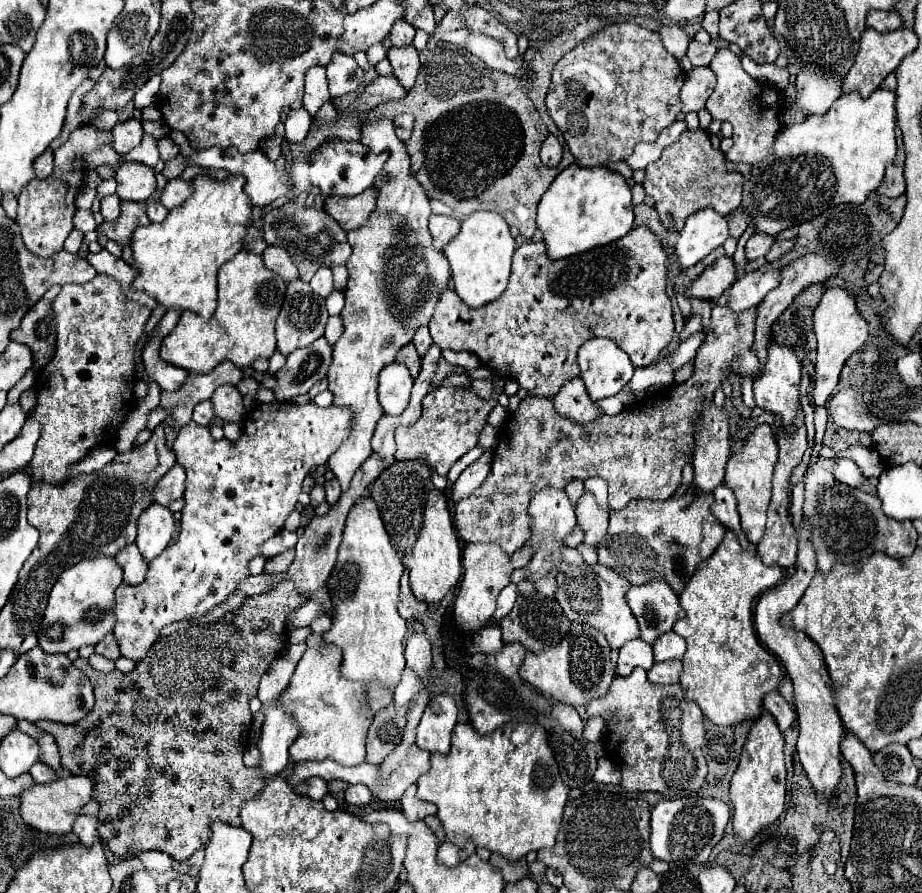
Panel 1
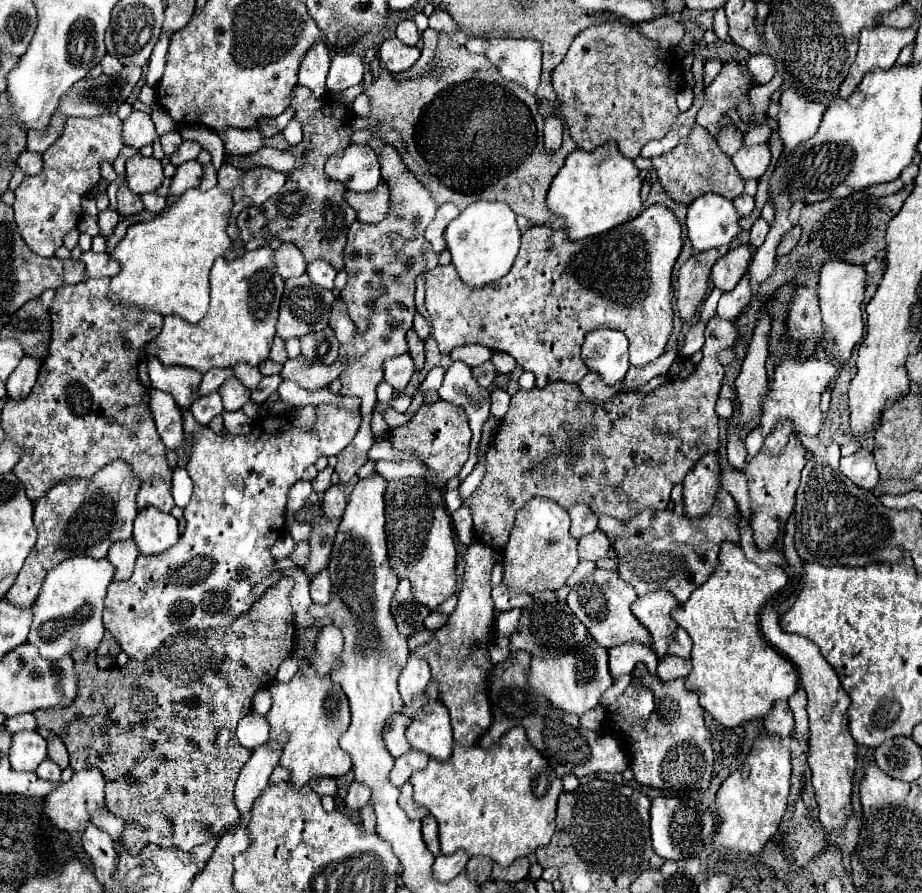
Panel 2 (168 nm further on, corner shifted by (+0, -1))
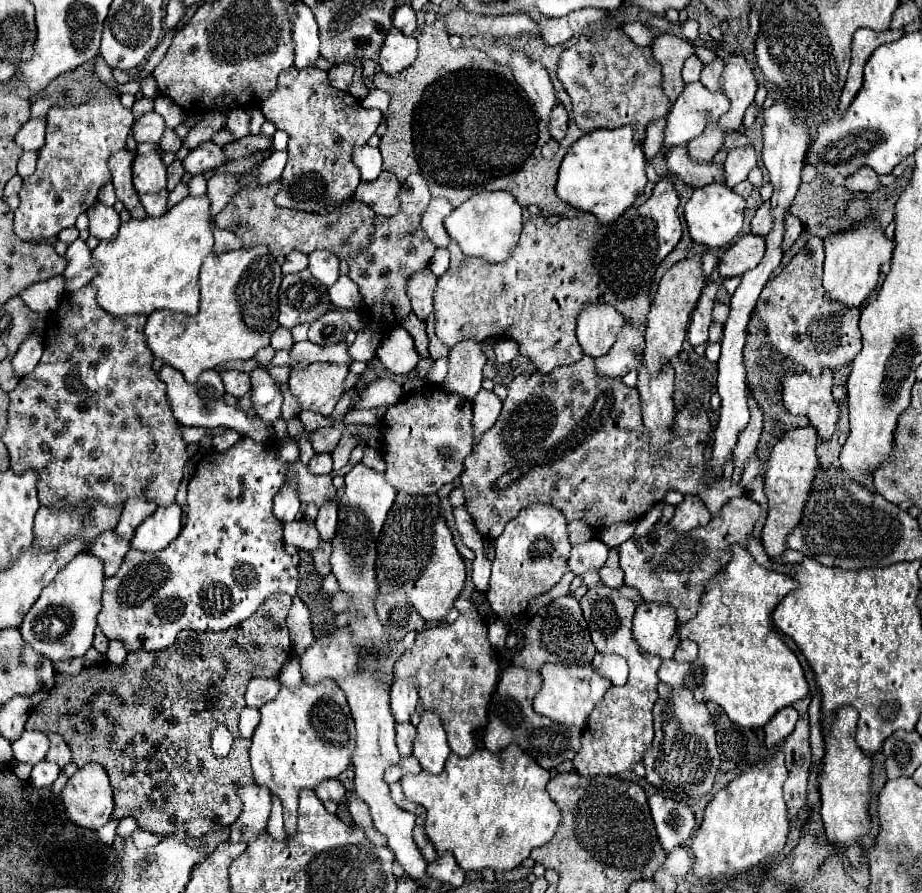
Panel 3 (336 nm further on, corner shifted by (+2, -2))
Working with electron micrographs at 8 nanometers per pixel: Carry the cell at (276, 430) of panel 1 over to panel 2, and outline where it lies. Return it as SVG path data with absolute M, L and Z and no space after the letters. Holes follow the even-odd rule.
M319 405L317 409L317 423L313 427L313 431L305 431L301 427L295 427L289 419L285 417L269 417L261 423L256 423L252 426L249 433L245 435L215 435L209 427L205 427L201 433L195 435L195 443L193 443L193 451L191 451L191 461L187 465L189 469L189 475L195 483L195 491L193 491L193 497L189 501L189 505L185 507L185 521L187 521L187 527L185 527L185 533L179 537L179 541L165 549L163 553L157 553L157 555L139 555L137 561L135 561L135 571L133 575L127 579L127 581L113 581L109 585L109 591L107 591L107 599L105 599L105 611L103 611L103 625L105 629L117 639L117 643L121 645L121 649L131 657L131 659L147 659L149 655L153 655L157 651L157 647L171 635L177 635L181 631L187 631L187 629L195 629L195 631L205 631L205 629L223 629L223 627L229 627L239 615L247 613L253 605L253 599L251 599L251 591L257 583L265 581L265 579L271 579L275 577L275 581L279 581L277 577L281 577L279 569L275 569L275 559L271 557L271 547L273 543L281 537L283 529L285 529L285 507L287 507L287 491L289 487L301 479L301 473L307 465L313 465L321 455L337 455L341 453L349 441L353 439L353 435L357 433L359 429L359 423L361 423L361 413L351 413L351 411L345 411L341 405Z

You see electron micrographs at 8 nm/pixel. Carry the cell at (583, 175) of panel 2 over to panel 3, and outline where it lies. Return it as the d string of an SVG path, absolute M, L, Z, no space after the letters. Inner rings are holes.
M631 126L595 130L581 136L565 154L555 192L559 194L559 200L569 206L593 214L599 224L611 224L635 202L639 194L643 194L647 184L645 162L643 146L633 142Z

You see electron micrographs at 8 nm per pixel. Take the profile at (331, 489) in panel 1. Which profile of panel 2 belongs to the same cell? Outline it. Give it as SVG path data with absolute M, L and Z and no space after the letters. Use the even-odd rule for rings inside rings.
M331 485L325 495L323 495L323 513L329 517L329 519L341 519L343 517L343 511L345 511L345 495L343 495L343 489L339 485Z

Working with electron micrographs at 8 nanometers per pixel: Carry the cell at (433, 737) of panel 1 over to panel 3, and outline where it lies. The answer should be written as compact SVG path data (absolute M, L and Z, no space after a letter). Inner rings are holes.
M425 710L417 726L417 736L413 742L413 756L419 760L423 770L431 774L439 774L443 772L449 754L451 754L451 748L447 744L447 736L441 726L439 714Z

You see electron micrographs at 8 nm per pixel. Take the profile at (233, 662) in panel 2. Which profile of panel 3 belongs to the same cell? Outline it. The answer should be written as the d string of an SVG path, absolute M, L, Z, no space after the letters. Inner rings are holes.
M279 592L279 596L269 596L255 612L255 616L243 620L243 624L237 624L235 628L229 628L225 632L193 632L193 630L183 630L175 644L161 650L161 652L129 652L127 654L127 660L121 668L115 668L113 664L103 662L101 664L95 664L95 666L89 666L89 668L83 668L77 676L67 676L67 674L57 674L57 684L55 688L49 692L49 696L39 702L29 718L27 718L27 724L25 724L25 730L39 730L39 732L55 732L55 734L61 734L67 742L67 746L71 748L71 754L73 754L73 762L81 768L85 764L101 764L105 768L105 772L109 774L109 780L111 780L111 788L113 788L113 800L115 800L115 808L113 808L113 814L111 818L113 820L121 820L125 816L131 816L137 820L137 826L145 832L151 832L151 834L157 834L157 836L173 836L177 832L185 832L189 838L201 838L209 832L217 832L225 826L231 826L235 820L237 820L237 814L241 812L241 800L237 798L237 788L243 786L243 784L251 784L253 782L253 772L251 772L251 762L249 762L249 746L251 742L243 740L239 736L239 730L237 730L237 724L239 724L239 712L245 708L245 690L247 690L247 684L251 678L275 678L283 664L289 660L291 656L291 640L289 640L289 630L285 626L285 618L289 614L289 608L291 608L291 596ZM213 726L227 726L229 732L233 734L233 746L231 746L231 754L225 756L225 758L217 758L213 756L211 752L211 730Z

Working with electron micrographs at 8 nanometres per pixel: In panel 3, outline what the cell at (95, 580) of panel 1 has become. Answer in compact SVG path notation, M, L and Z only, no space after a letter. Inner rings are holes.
M81 552L67 566L59 570L55 580L41 592L39 600L27 612L19 632L27 644L51 662L83 656L93 644L93 632L97 628L97 614L101 610L103 596L103 560Z

